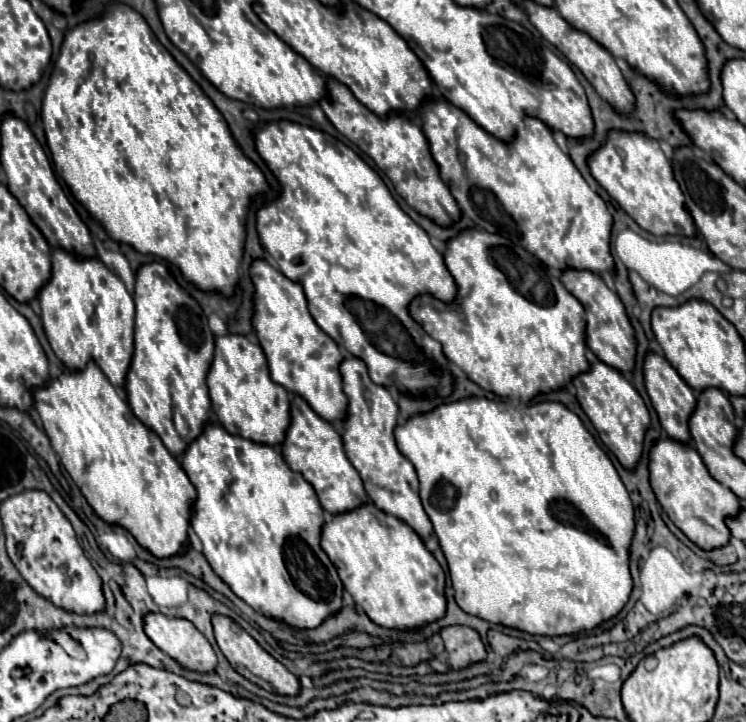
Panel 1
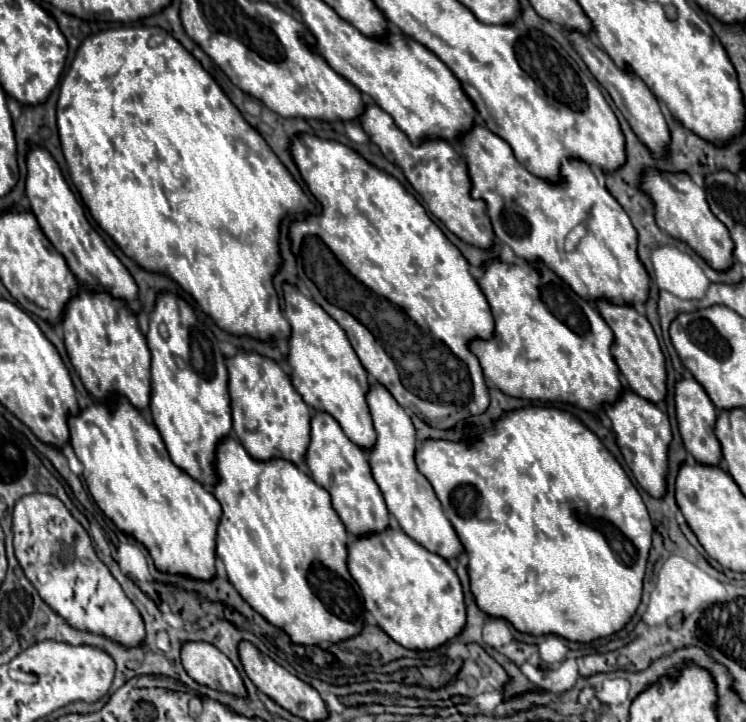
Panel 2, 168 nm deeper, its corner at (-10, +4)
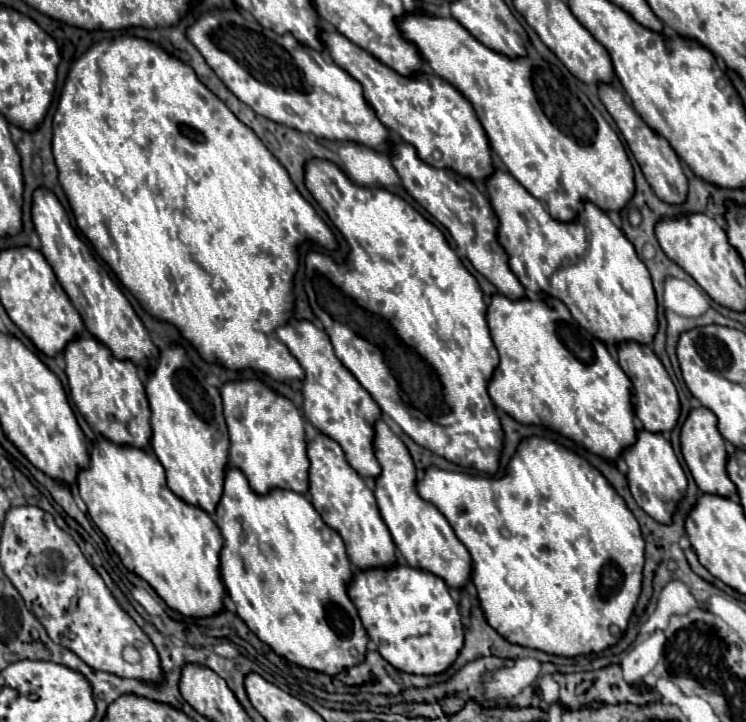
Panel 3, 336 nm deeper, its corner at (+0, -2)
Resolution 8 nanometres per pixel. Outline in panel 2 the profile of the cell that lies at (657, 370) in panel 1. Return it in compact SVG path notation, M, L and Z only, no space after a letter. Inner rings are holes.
M682 379L676 383L676 417L678 417L678 429L684 441L684 447L700 465L712 465L720 467L722 463L722 447L720 441L714 435L714 425L718 419L716 407L710 401L704 387L694 379Z

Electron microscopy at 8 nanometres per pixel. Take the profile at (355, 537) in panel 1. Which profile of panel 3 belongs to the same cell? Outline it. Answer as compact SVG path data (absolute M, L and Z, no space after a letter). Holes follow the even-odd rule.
M398 563L392 567L360 569L348 583L348 595L378 653L396 669L432 675L442 673L456 659L464 643L464 625L458 603L438 575Z

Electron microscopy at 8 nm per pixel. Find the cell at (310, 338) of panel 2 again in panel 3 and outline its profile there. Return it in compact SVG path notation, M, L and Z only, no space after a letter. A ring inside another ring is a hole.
M288 321L286 325L276 329L278 339L290 349L290 353L298 359L298 363L304 369L304 379L302 379L302 411L304 417L324 435L328 435L330 439L334 439L342 451L346 453L348 463L362 475L362 477L376 477L380 475L380 465L374 457L374 449L372 449L372 437L374 437L374 421L380 417L380 407L374 403L374 399L370 397L370 393L366 393L366 389L362 389L362 385L356 381L356 377L342 365L342 361L338 361L338 357L334 355L334 347L330 345L330 337L320 331L312 321Z

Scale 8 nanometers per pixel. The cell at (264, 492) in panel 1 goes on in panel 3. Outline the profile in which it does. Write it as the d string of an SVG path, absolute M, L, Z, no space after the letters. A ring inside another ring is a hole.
M228 467L214 521L224 537L224 547L220 551L224 587L236 605L238 617L260 637L260 641L270 645L280 657L328 675L336 675L364 659L368 635L346 593L346 585L352 579L352 567L344 541L322 521L306 495L288 489L270 489L266 495L258 495L240 469Z

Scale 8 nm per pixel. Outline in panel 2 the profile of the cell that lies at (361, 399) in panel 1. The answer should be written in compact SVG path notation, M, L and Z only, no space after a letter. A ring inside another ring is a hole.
M372 385L370 393L368 393L368 407L370 407L372 419L374 419L374 429L378 433L376 445L374 445L374 449L370 449L370 467L372 467L374 481L378 483L380 491L384 495L388 511L398 521L400 529L410 539L420 543L424 549L444 557L446 561L460 557L464 547L462 547L452 523L444 515L442 505L440 505L432 485L416 467L416 461L414 461L416 431L414 431L414 425L412 425L408 413L396 403L396 399L392 399L392 395L388 391L384 391L382 385Z

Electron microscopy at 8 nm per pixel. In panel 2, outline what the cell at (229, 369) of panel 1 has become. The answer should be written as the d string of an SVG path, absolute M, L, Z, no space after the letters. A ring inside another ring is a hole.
M238 351L236 357L226 359L226 367L236 439L258 461L276 457L302 465L310 443L310 407L294 389L290 377L276 361L246 351Z

